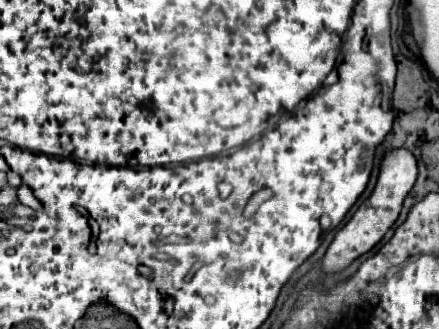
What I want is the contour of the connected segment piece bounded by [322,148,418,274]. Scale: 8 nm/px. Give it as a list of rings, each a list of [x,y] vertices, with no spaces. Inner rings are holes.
[[[400,148],[390,152],[384,160],[382,160],[382,168],[380,168],[380,178],[376,182],[376,188],[372,192],[372,196],[358,208],[358,212],[354,212],[354,216],[350,218],[350,222],[336,234],[334,242],[330,244],[324,260],[322,260],[322,274],[334,274],[334,272],[342,272],[344,268],[348,268],[356,258],[360,258],[362,254],[370,252],[382,238],[384,234],[390,230],[390,226],[396,222],[396,218],[400,216],[402,204],[408,196],[408,192],[412,190],[414,182],[416,182],[416,174],[418,174],[418,166],[414,156]]]

